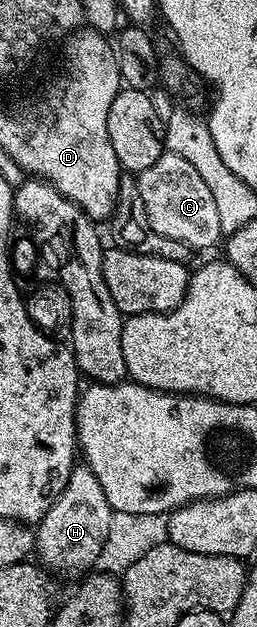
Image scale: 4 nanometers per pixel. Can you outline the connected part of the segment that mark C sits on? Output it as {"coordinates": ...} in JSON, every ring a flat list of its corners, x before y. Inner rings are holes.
{"coordinates":[[168,151,161,153,147,171,136,174,139,196,143,199,143,207,147,210,147,219,151,219,151,227,159,231,159,235,167,235,167,239,179,239,190,251,209,249,223,234,219,227,219,214,215,208,215,199,211,195,211,187,203,183,199,171,183,159,183,155,175,155]]}

